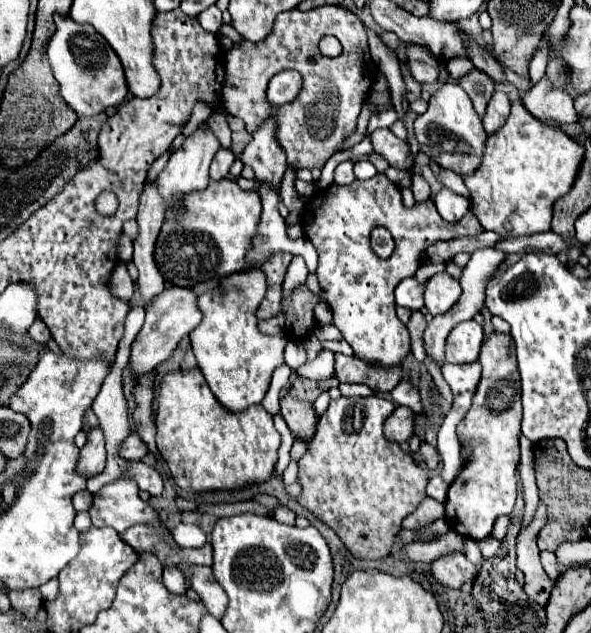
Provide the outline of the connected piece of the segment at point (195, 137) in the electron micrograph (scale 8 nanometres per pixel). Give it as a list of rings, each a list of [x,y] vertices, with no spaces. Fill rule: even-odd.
[[[204,121],[204,123],[198,125],[198,129],[196,129],[192,135],[188,135],[188,137],[184,139],[184,143],[180,145],[180,149],[176,149],[176,151],[172,153],[172,157],[170,157],[170,161],[168,161],[168,165],[166,165],[166,169],[158,175],[158,191],[160,191],[160,195],[164,197],[166,205],[168,205],[174,213],[182,211],[180,205],[172,199],[174,193],[190,193],[190,191],[194,191],[194,189],[206,189],[206,187],[208,187],[206,169],[210,167],[210,161],[212,161],[212,157],[216,155],[218,149],[220,149],[220,141],[218,141],[218,137],[210,131],[210,127],[208,127],[206,121]]]

